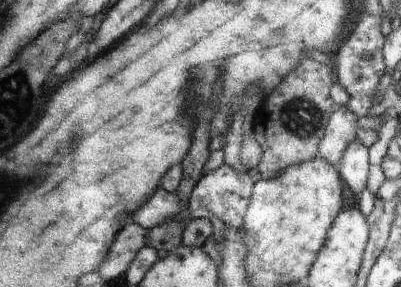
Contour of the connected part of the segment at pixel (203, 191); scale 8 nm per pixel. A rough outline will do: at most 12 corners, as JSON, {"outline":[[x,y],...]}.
{"outline":[[223,165],[199,181],[197,219],[245,225],[255,181]]}

